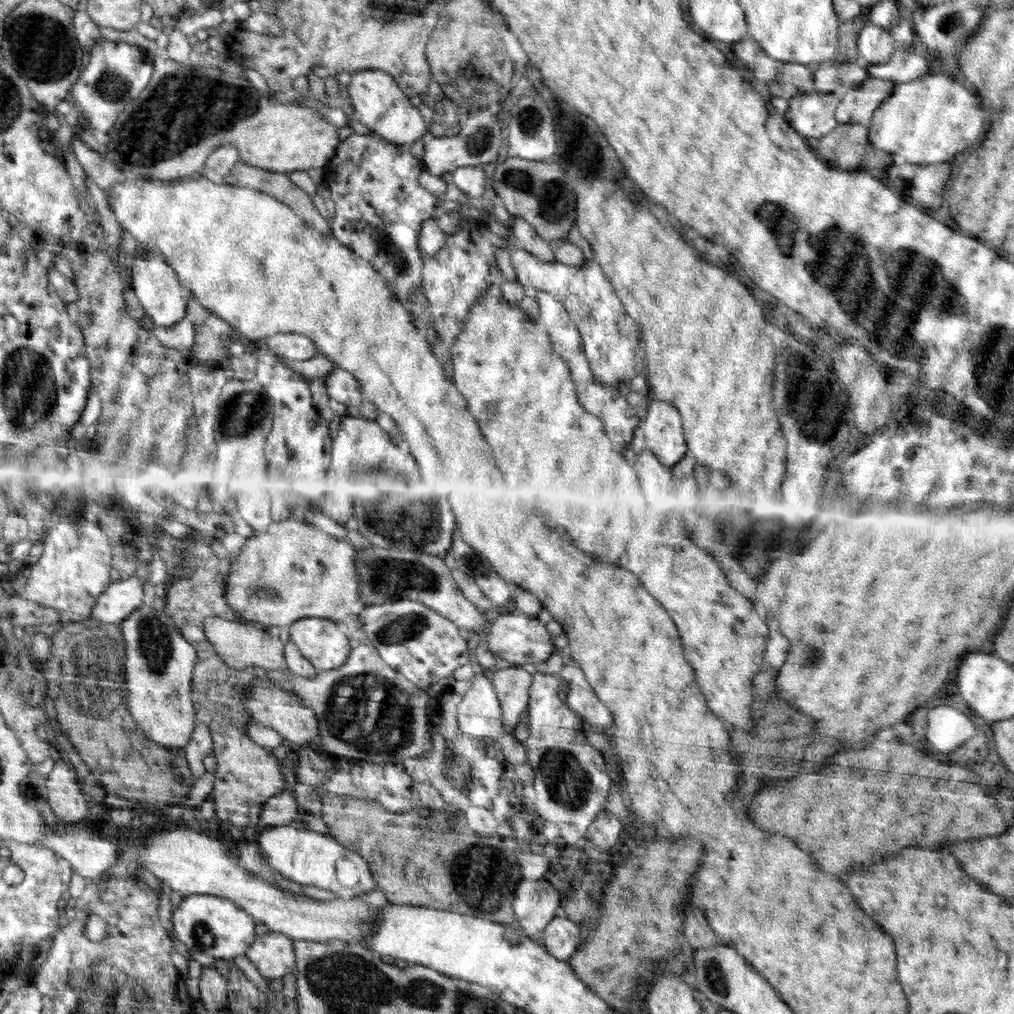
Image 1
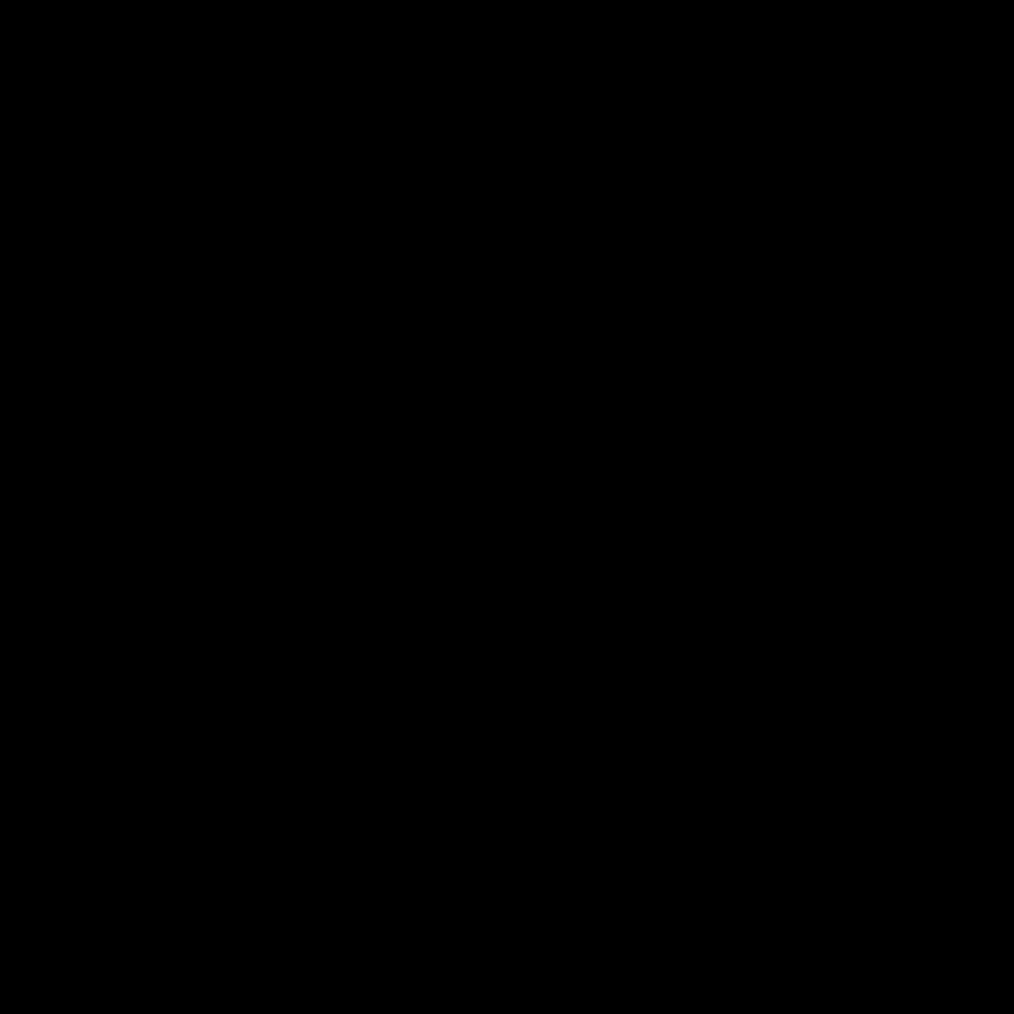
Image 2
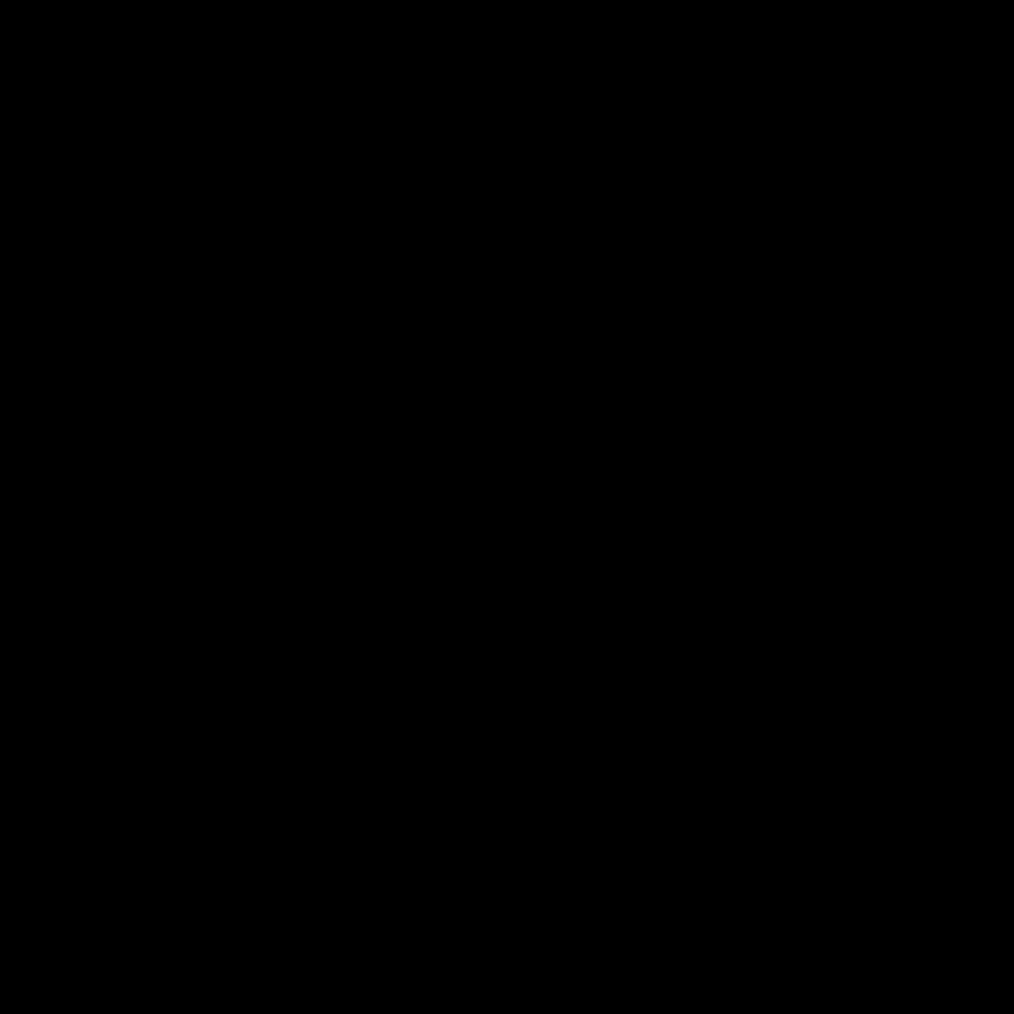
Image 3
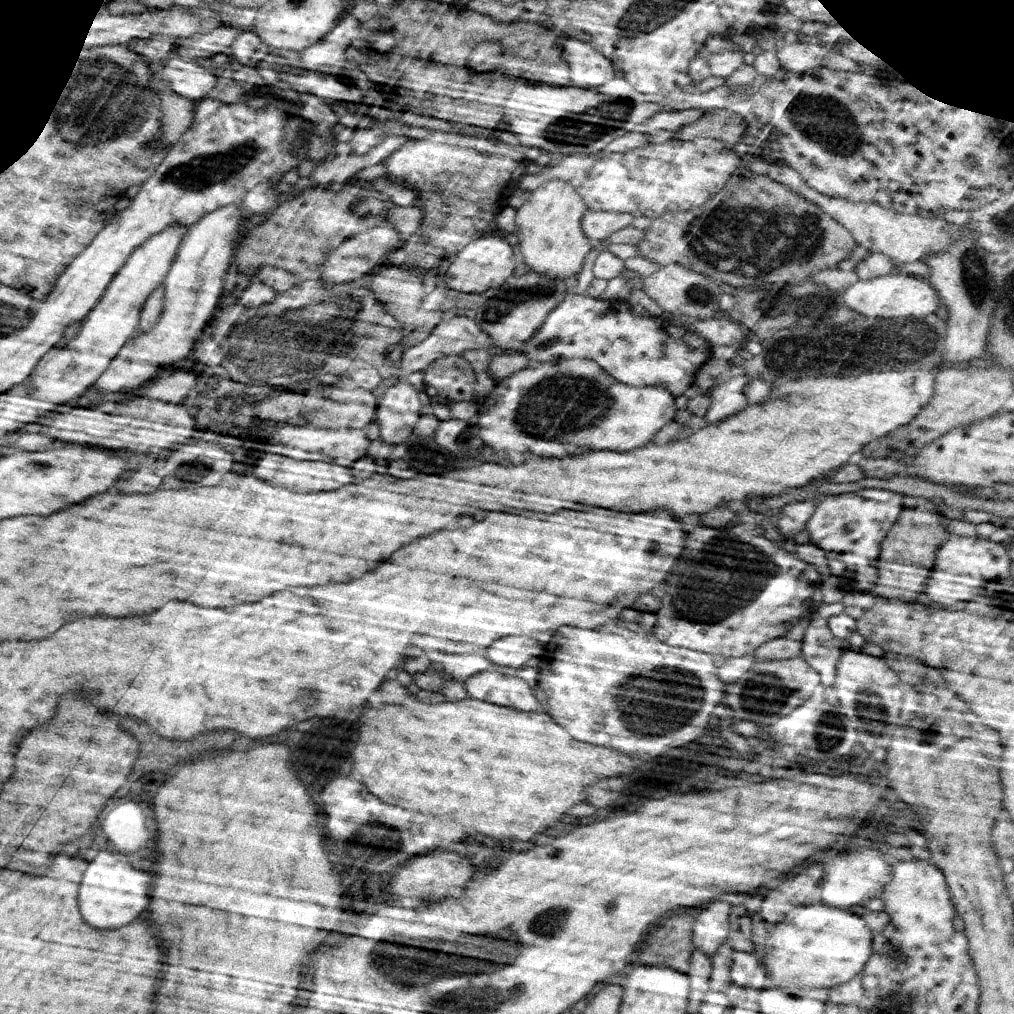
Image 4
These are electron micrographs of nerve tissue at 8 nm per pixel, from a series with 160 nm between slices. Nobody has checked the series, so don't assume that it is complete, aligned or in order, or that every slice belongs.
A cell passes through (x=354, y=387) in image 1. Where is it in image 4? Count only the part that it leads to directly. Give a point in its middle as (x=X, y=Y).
(x=728, y=399)

